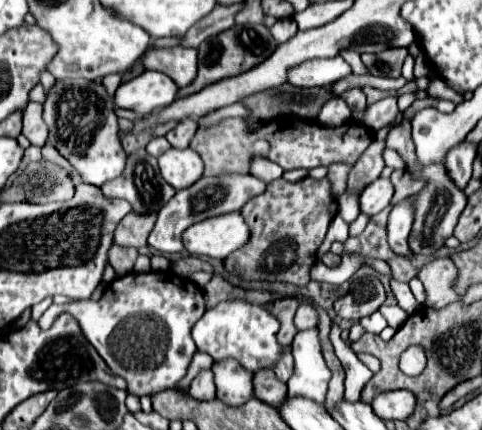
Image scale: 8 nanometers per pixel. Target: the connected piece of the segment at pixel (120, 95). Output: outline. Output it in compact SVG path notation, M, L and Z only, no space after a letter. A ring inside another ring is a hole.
M143 72L141 76L123 82L115 92L115 104L137 112L137 116L151 114L159 106L171 104L179 94L179 86L163 72Z

